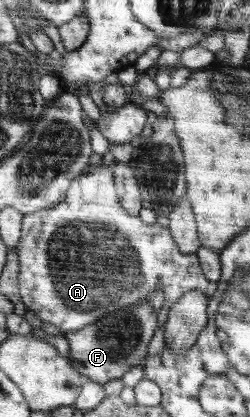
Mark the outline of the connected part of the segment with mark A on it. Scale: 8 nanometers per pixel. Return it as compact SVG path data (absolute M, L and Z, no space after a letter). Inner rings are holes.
M114 165L87 168L71 183L64 202L24 215L23 239L16 251L20 262L19 289L24 305L40 321L58 327L62 333L74 333L105 315L150 302L156 289L162 291L164 304L172 308L188 291L200 290L210 297L214 288L212 281L204 275L199 255L196 252L184 255L170 229L158 223L147 225L139 216L128 214L120 206Z

